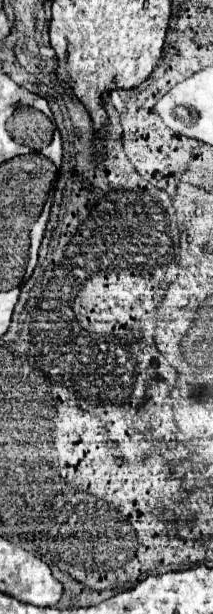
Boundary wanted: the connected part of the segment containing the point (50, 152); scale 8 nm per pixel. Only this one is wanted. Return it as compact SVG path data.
M54 130L54 136L52 136L52 142L43 148L40 153L47 158L50 158L57 168L60 168L63 161L63 148L62 148L62 136L58 130Z

